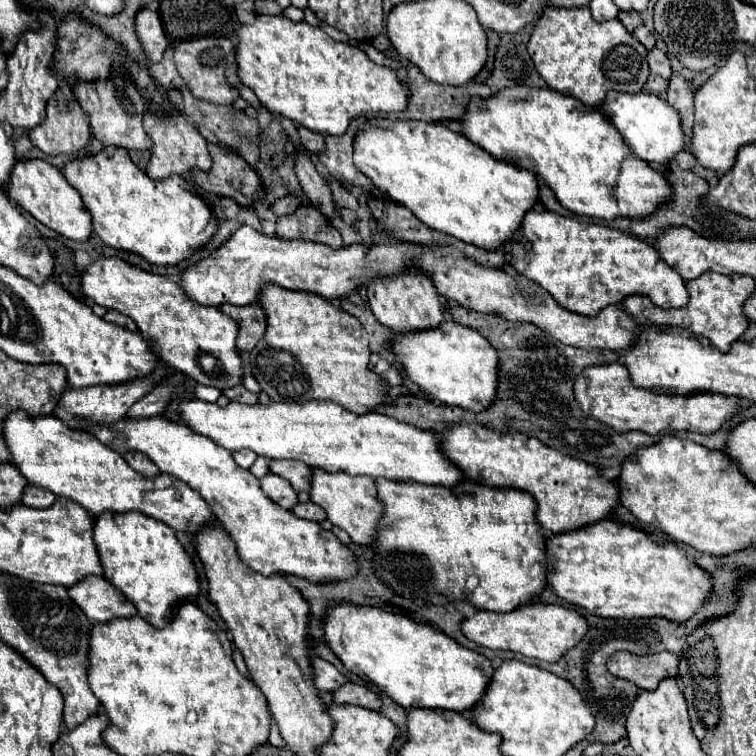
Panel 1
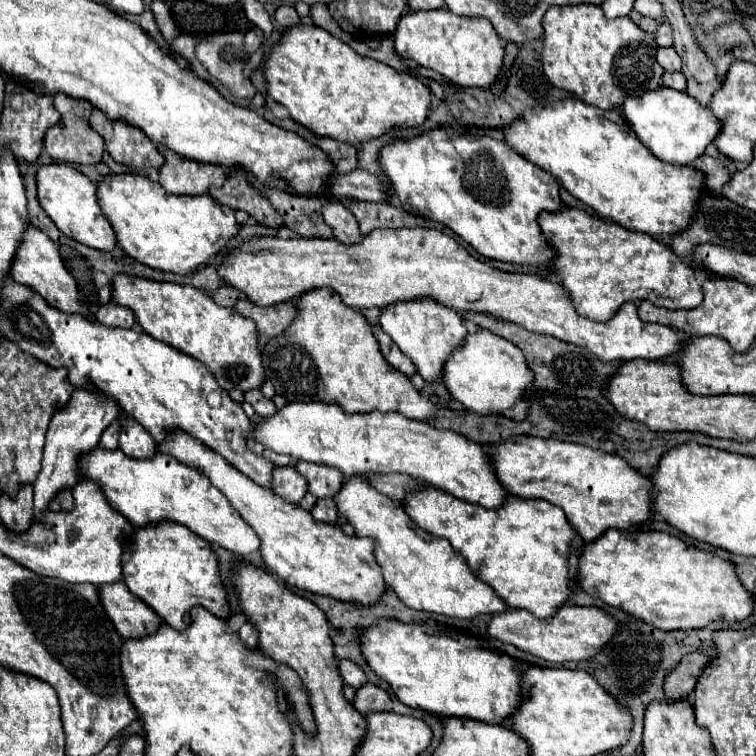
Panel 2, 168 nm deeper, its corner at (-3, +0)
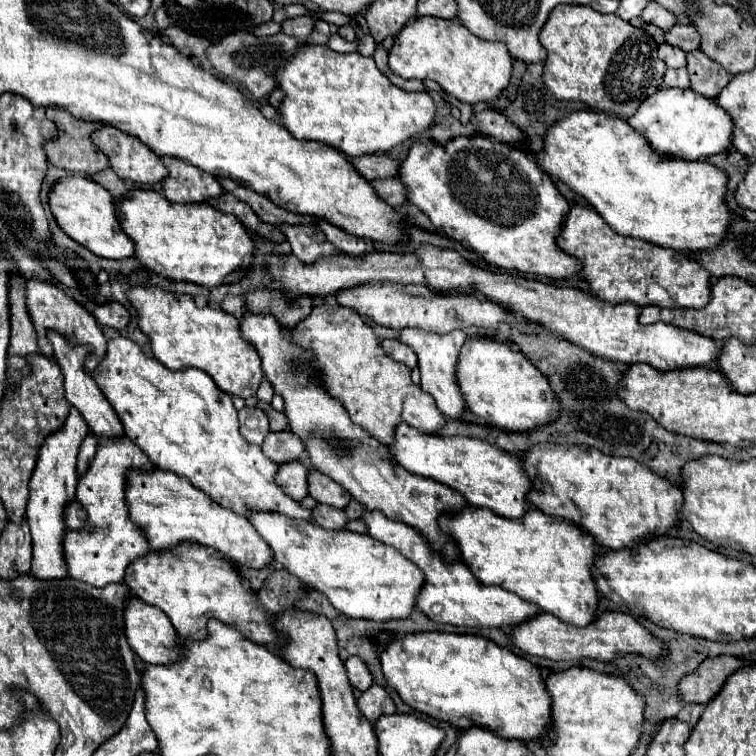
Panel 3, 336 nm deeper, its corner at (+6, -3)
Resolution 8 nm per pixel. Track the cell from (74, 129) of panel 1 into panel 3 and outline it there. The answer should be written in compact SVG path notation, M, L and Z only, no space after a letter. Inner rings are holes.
M47 108L47 116L57 124L59 128L59 138L51 140L47 146L45 146L45 152L47 152L47 158L49 158L49 164L57 166L57 168L63 168L63 170L69 170L69 172L83 172L87 176L103 170L103 152L99 152L99 148L91 142L91 134L101 130L103 124L101 122L89 122L89 120L83 120L83 118L75 118L71 116L67 110L63 108Z

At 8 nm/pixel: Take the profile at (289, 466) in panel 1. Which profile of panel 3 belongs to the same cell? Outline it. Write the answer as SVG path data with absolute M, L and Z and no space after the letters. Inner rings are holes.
M311 470L311 474L309 474L309 494L317 502L337 506L339 510L343 510L351 500L351 494L343 486L339 486L329 476L325 476L317 470Z

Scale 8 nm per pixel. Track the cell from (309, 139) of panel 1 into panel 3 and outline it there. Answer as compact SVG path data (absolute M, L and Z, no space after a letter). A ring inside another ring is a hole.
M373 154L367 158L351 158L351 162L367 180L393 178L399 174L399 158L391 158L387 154Z

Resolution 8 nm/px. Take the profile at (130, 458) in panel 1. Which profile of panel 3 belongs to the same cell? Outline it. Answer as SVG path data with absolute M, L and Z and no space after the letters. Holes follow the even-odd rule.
M55 332L49 334L49 340L55 350L55 360L65 370L65 396L69 404L83 414L95 436L119 438L125 430L159 470L189 478L217 504L239 516L251 512L277 512L299 520L313 520L309 508L303 508L275 484L279 466L267 458L259 446L247 444L239 432L237 410L231 396L223 394L209 374L197 368L169 370L159 360L149 358L133 340L121 336L109 342L103 364L91 374L93 380L83 370L73 370L83 368L89 354L85 346L71 346ZM65 358L71 368L65 368ZM103 394L107 398L103 398Z

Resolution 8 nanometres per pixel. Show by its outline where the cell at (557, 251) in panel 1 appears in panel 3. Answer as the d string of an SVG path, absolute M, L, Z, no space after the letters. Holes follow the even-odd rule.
M577 204L571 208L567 226L557 238L557 246L581 260L589 292L611 304L633 302L637 306L647 306L649 300L645 292L651 282L667 290L667 308L703 308L711 300L711 274L693 256L615 234L591 204Z

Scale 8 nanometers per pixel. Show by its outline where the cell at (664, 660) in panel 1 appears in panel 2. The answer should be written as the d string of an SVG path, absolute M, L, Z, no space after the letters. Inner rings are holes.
M688 653L682 657L682 661L668 671L664 679L664 697L666 701L684 699L688 693L692 693L692 687L696 685L696 675L704 669L708 663L708 655L704 653Z

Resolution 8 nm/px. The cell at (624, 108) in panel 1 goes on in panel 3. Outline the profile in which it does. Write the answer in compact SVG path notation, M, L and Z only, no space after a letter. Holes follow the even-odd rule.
M659 88L643 106L639 106L629 118L629 124L649 140L655 152L685 160L707 160L709 156L729 150L735 128L729 112L717 106L717 100L705 98L691 88Z

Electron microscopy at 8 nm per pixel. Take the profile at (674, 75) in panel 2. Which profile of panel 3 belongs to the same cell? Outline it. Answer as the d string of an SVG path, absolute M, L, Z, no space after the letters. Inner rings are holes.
M669 68L663 80L665 80L665 86L671 86L671 88L689 88L687 68Z

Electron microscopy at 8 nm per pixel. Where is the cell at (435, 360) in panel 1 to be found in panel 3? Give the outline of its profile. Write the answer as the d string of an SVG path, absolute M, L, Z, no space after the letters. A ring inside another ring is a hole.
M469 338L459 354L457 380L469 412L487 418L489 426L507 432L529 432L559 418L559 398L549 380L511 344L489 338Z

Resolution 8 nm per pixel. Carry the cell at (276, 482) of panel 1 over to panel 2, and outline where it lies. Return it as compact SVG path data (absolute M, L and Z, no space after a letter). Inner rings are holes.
M276 467L272 473L272 491L296 505L308 491L308 483L294 467Z

